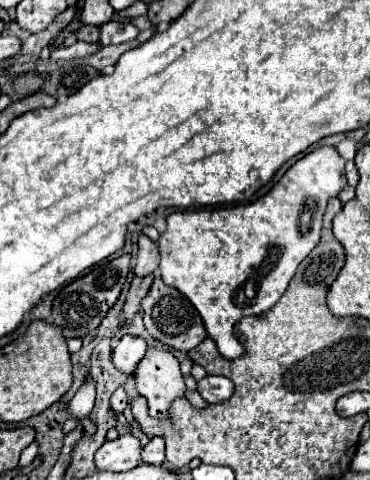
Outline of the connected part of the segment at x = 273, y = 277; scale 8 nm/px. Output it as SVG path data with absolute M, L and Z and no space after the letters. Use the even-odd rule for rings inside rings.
M319 147L299 159L267 195L247 203L245 207L231 205L215 209L175 211L167 217L167 229L157 241L161 251L161 277L169 287L179 289L195 305L203 317L209 337L215 341L219 353L225 359L237 359L245 353L245 347L233 333L235 323L247 315L265 313L273 303L281 299L291 277L295 275L297 265L319 243L321 219L329 199L337 197L345 185L345 159L337 153L335 147Z

